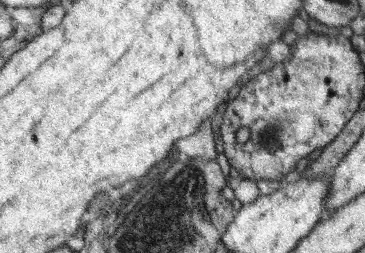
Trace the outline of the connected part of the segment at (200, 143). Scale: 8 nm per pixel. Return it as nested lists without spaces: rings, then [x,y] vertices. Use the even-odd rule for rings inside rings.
[[[208,119],[203,121],[198,131],[176,143],[181,156],[216,160],[218,141],[214,138],[210,122]]]

